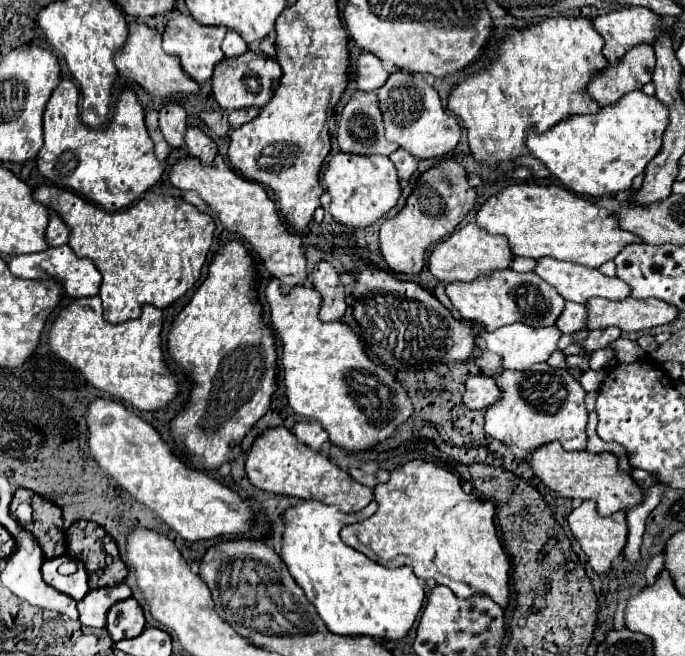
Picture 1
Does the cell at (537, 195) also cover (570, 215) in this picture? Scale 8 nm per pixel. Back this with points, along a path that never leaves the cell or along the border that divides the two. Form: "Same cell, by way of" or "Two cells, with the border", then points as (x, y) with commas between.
Same cell, by way of (543, 192), (555, 215)

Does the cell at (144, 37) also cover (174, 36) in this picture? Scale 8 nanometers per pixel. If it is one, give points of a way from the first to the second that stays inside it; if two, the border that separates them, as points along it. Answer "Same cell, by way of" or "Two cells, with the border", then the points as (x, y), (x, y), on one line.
Two cells, with the border (162, 32), (163, 49), (168, 54), (176, 55), (180, 59), (180, 64), (185, 69), (186, 74), (189, 74), (190, 78), (199, 83)

